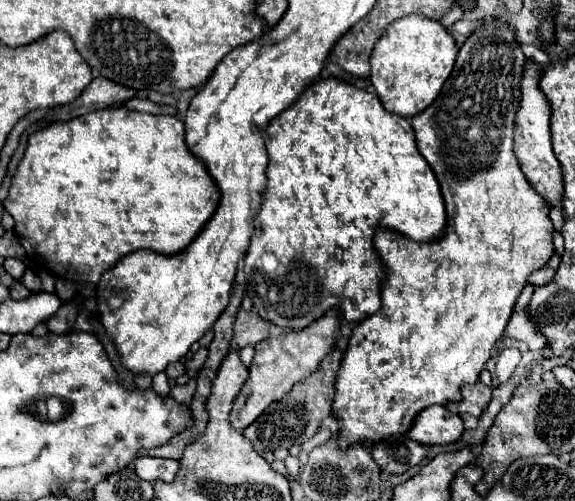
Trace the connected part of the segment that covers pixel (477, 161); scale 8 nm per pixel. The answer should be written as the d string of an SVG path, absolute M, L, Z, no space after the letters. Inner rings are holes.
M492 21L490 25L478 25L476 31L466 39L466 43L460 47L454 71L450 73L450 77L446 79L438 99L422 113L418 113L412 119L412 127L416 131L416 143L418 143L418 151L422 153L422 157L428 161L428 165L432 167L440 189L442 189L442 197L444 197L444 205L446 205L446 229L442 233L442 237L434 239L434 241L414 241L406 235L400 235L396 231L390 229L376 229L374 233L374 247L380 253L384 265L386 265L386 285L382 287L382 307L378 313L358 321L352 329L352 337L348 341L348 349L346 355L340 363L338 369L338 381L336 381L336 399L332 403L334 413L340 419L340 447L350 447L354 443L376 443L382 441L390 435L402 435L408 431L408 425L412 425L414 417L430 407L430 405L444 405L446 401L460 401L460 387L464 383L476 383L478 375L482 371L482 367L486 365L486 361L490 359L490 353L496 345L498 339L502 339L504 329L510 321L510 315L514 311L514 303L520 295L520 291L526 285L526 279L532 271L540 269L546 265L546 261L554 255L554 247L552 247L552 223L548 217L550 207L544 203L542 195L538 195L538 191L528 183L528 179L524 177L520 163L514 155L514 139L512 139L512 131L514 131L514 119L516 119L516 111L520 107L520 81L524 75L524 63L526 63L526 55L520 49L518 43L518 35L516 29L506 25L506 23L496 23Z

